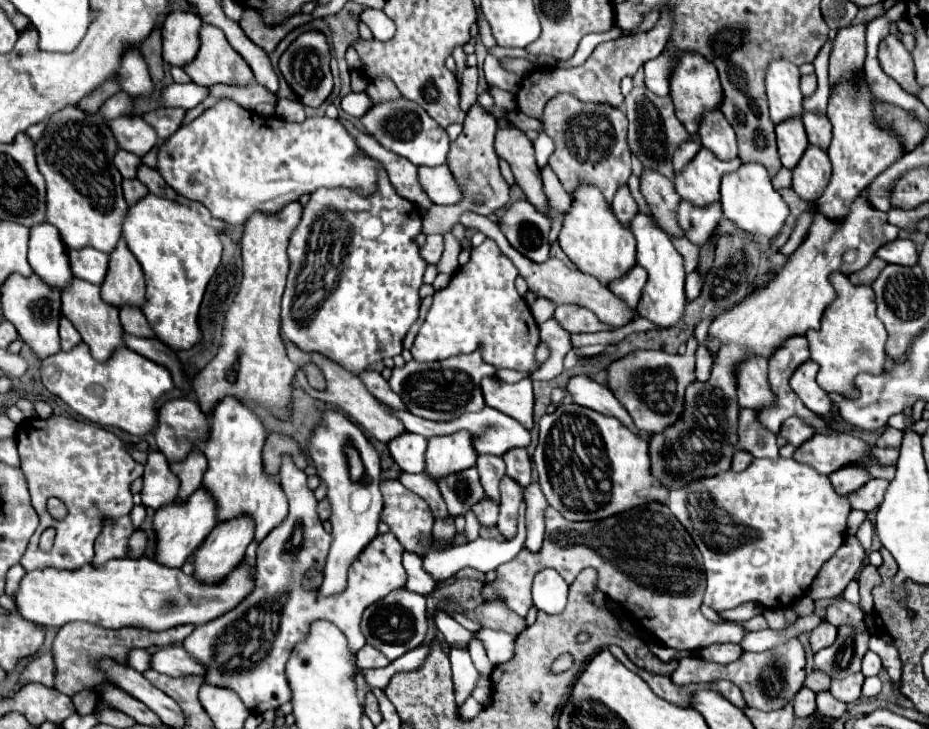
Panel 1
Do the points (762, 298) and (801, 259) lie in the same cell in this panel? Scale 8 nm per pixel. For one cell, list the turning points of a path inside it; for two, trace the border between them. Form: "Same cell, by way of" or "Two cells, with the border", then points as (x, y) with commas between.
Same cell, by way of (788, 284)

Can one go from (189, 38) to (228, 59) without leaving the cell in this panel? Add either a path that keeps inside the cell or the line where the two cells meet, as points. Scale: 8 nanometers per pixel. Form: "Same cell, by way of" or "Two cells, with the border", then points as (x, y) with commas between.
Two cells, with the border (183, 68), (187, 63), (193, 61), (195, 55), (197, 55), (200, 47), (199, 33), (204, 24)

